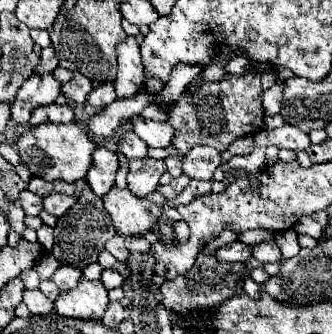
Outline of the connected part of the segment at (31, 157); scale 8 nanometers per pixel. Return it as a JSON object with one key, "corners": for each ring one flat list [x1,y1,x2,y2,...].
{"corners":[[43,123,35,129,25,131,17,139,17,151,23,163,29,167,31,175,41,177,45,181,75,183,83,179,85,173,91,169,91,153,95,147,95,141,77,123,67,123,67,125]]}

